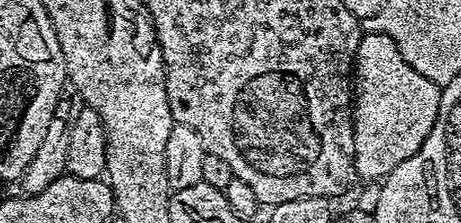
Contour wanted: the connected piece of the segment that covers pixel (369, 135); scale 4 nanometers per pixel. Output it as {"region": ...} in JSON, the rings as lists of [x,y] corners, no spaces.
{"region":[[[379,30],[363,33],[354,61],[355,164],[360,178],[376,182],[413,157],[437,121],[441,87],[405,61],[397,43]]]}

